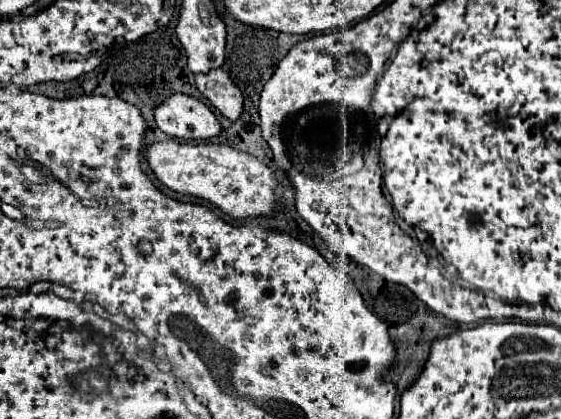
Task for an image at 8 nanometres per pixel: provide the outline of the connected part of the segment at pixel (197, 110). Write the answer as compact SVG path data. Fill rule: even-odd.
M174 93L154 109L160 131L176 139L210 139L220 133L214 113L198 99Z

